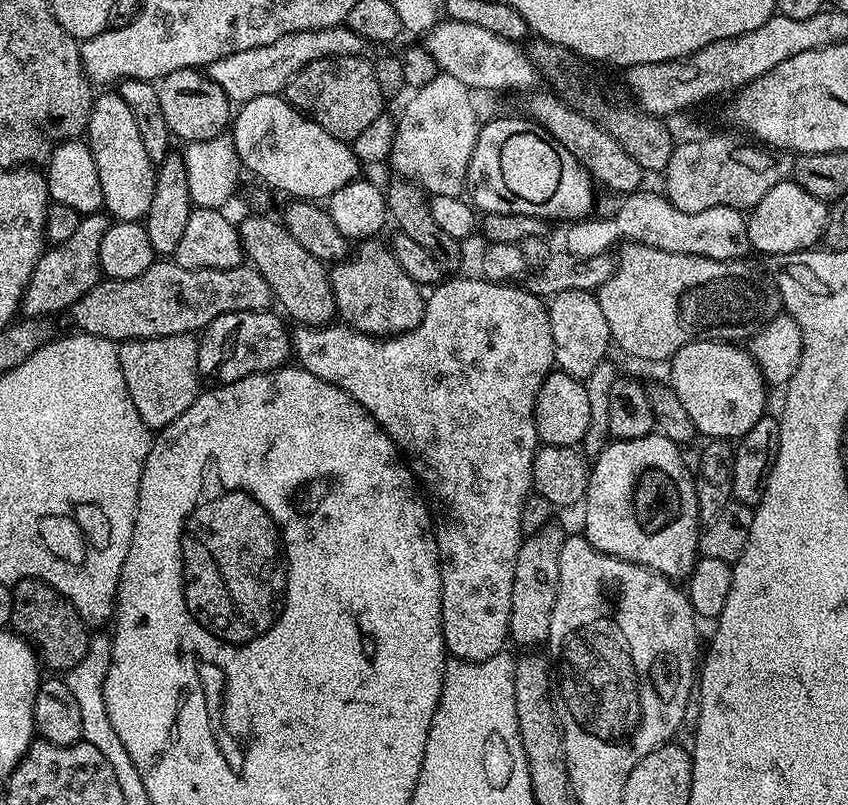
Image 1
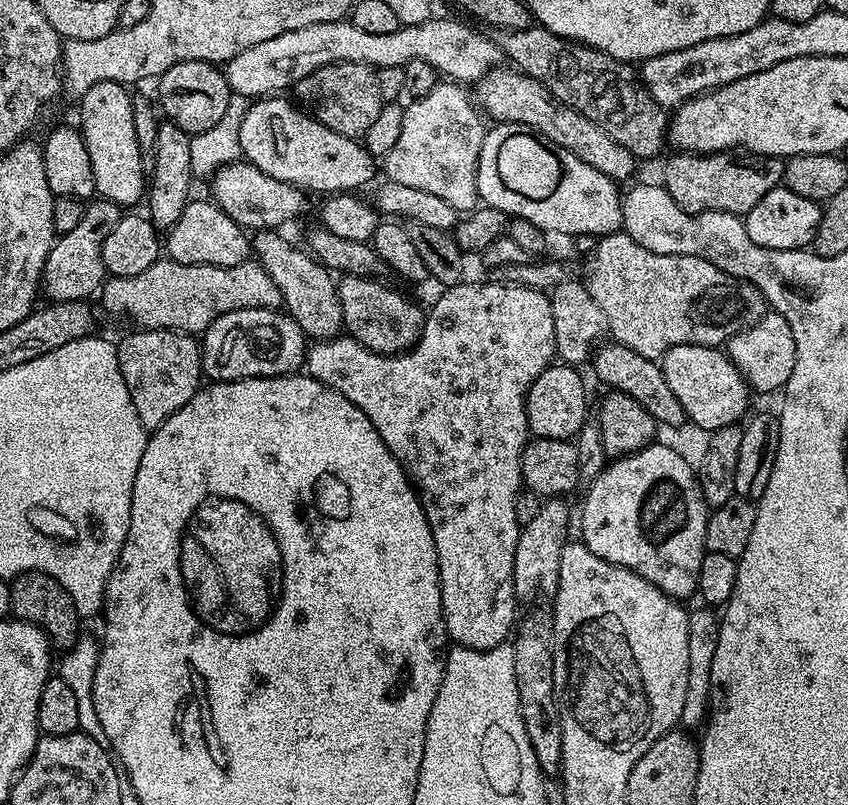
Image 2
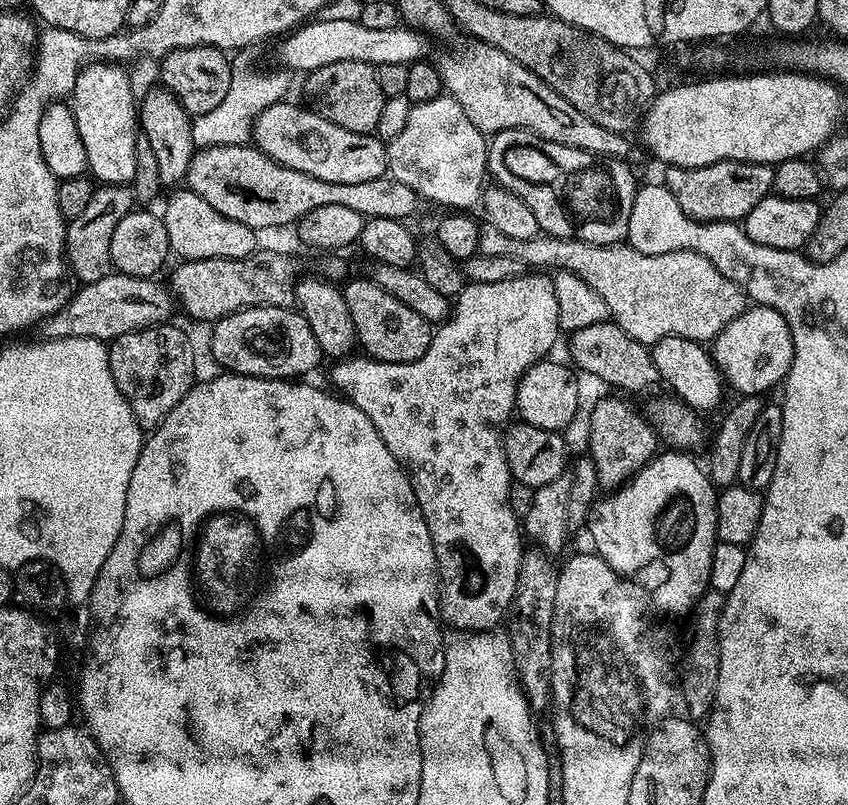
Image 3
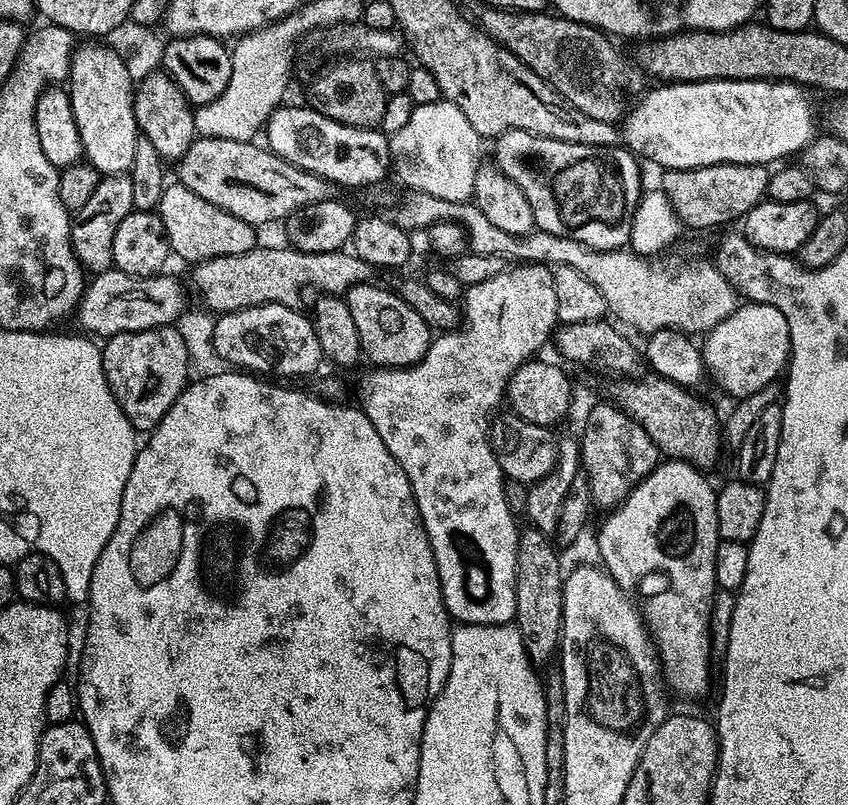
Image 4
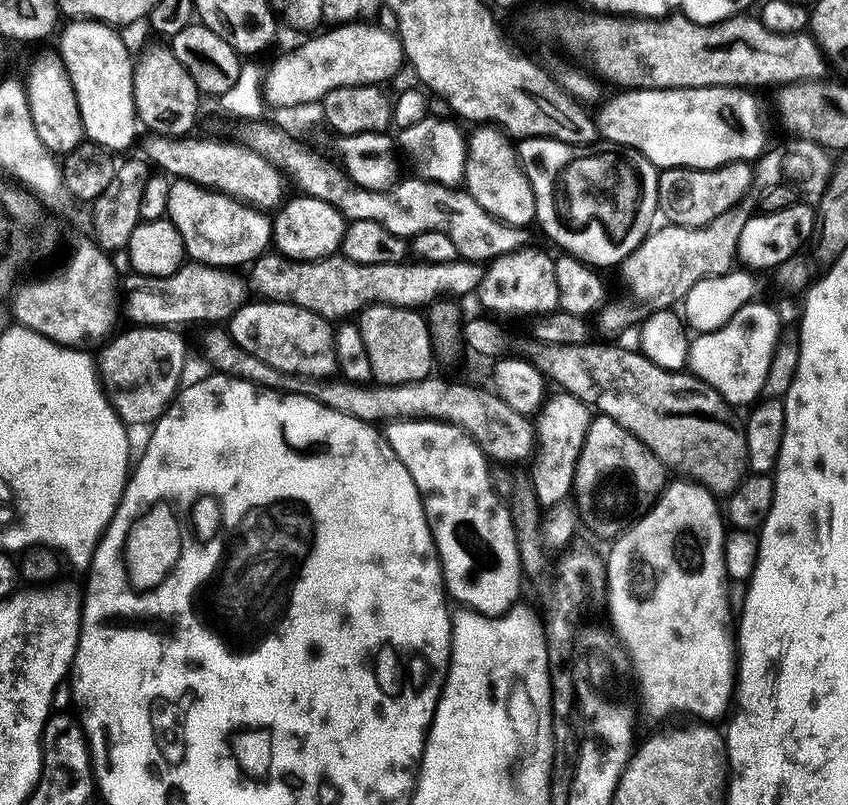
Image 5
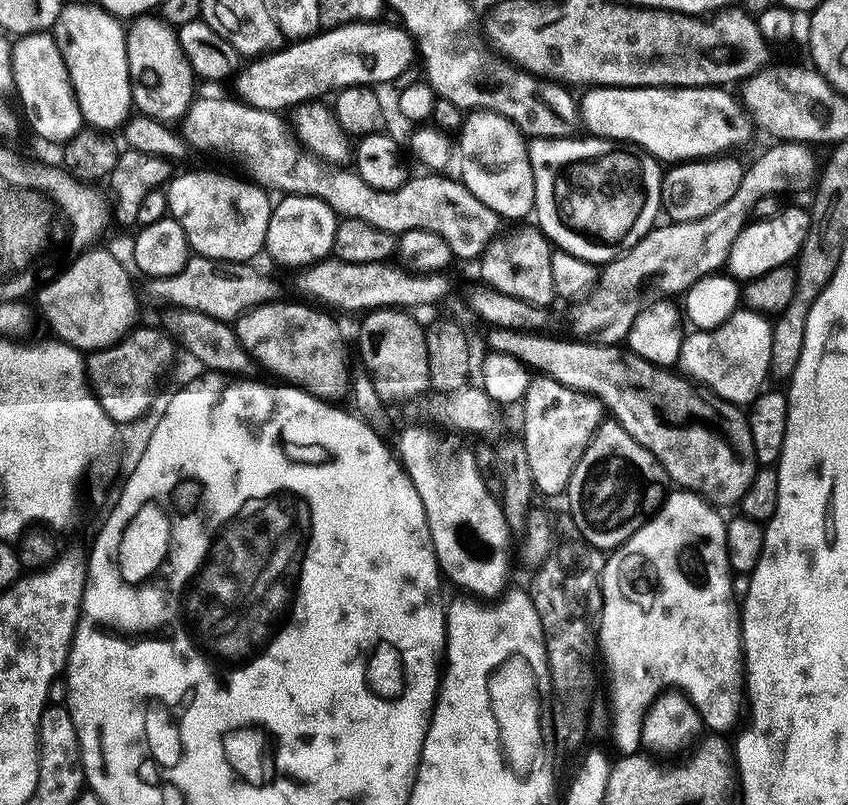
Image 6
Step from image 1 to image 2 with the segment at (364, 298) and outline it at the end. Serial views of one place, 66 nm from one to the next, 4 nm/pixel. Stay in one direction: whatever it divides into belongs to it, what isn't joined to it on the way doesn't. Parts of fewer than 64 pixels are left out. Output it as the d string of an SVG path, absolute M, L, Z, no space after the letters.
M344 276L336 285L338 298L342 302L344 315L344 332L353 336L359 344L366 346L372 352L381 352L383 356L395 356L414 347L420 340L426 319L425 309L419 308L408 296L403 296L396 288L391 288L380 278L371 276Z

